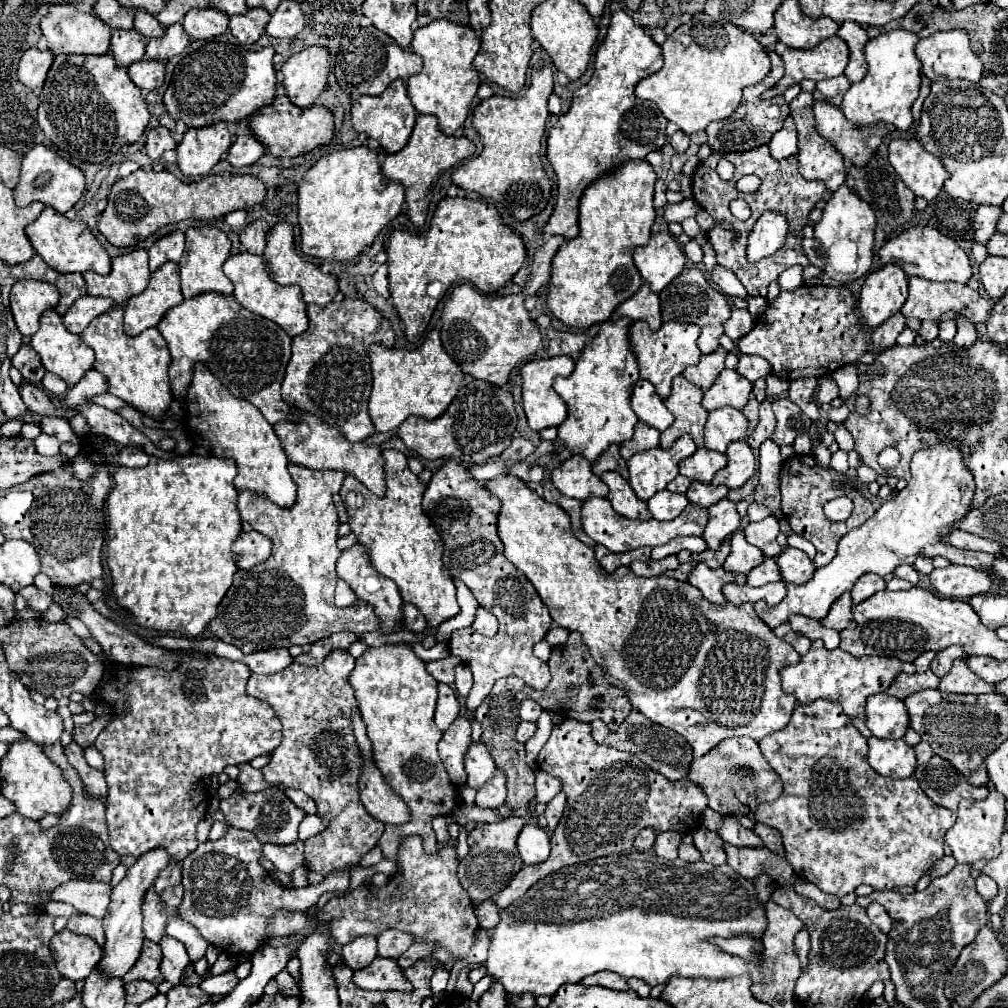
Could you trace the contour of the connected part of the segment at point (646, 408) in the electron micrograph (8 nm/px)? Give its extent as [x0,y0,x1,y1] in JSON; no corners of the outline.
[632,380,674,432]

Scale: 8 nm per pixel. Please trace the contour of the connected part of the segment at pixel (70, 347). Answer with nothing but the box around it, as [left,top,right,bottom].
[32,308,94,386]

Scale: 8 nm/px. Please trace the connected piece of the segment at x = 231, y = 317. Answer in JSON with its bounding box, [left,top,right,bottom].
[156,292,290,424]

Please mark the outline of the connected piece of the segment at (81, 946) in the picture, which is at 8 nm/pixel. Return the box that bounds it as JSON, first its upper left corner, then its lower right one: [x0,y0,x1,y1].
[50,930,102,982]

